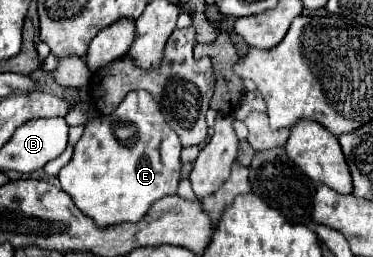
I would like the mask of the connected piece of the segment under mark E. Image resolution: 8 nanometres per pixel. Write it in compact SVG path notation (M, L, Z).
M133 91L111 113L97 117L85 125L83 137L75 145L71 161L59 171L61 189L69 193L73 203L101 227L113 227L121 223L137 223L149 211L151 203L177 193L181 171L181 141L177 133L167 125L157 101L149 91Z

